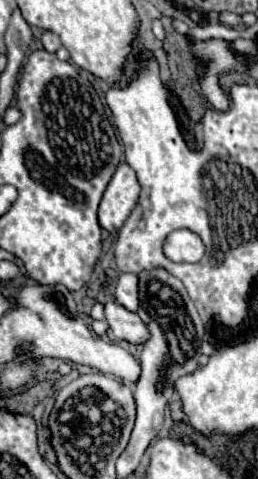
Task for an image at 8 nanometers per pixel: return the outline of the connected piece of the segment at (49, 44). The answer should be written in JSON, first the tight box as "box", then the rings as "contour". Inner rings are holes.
{"box":[41,30,61,52],"contour":[[[51,30],[43,32],[43,36],[41,36],[41,42],[43,42],[43,48],[45,48],[47,52],[57,52],[57,48],[61,46],[61,40],[59,40],[59,36],[57,36],[55,32],[51,32]]]}

